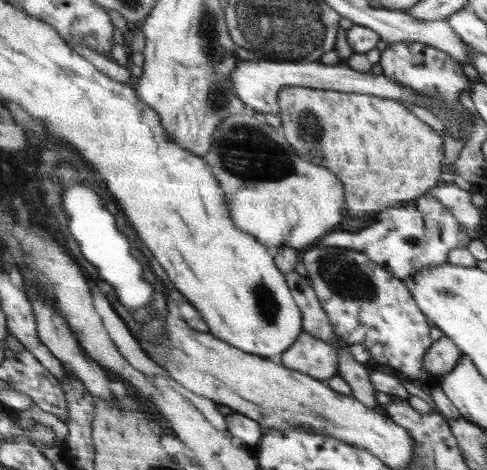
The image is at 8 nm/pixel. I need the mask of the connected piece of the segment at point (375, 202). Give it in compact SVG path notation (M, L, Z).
M284 86L279 90L278 115L282 118L286 140L312 164L332 168L336 177L344 180L348 188L348 216L354 220L368 220L401 204L407 204L437 186L442 160L446 158L446 146L442 138L424 122L420 122L410 110L396 100L380 98L371 94L354 94L331 90Z

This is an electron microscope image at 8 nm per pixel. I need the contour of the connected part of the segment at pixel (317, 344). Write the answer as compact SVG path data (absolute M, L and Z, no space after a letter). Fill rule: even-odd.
M302 332L295 343L278 357L278 361L323 382L338 374L339 368L336 348L307 332Z

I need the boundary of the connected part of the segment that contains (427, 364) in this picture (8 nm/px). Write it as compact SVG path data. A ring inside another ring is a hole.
M442 336L432 343L423 360L423 369L435 376L448 376L461 359L461 350L448 338Z

